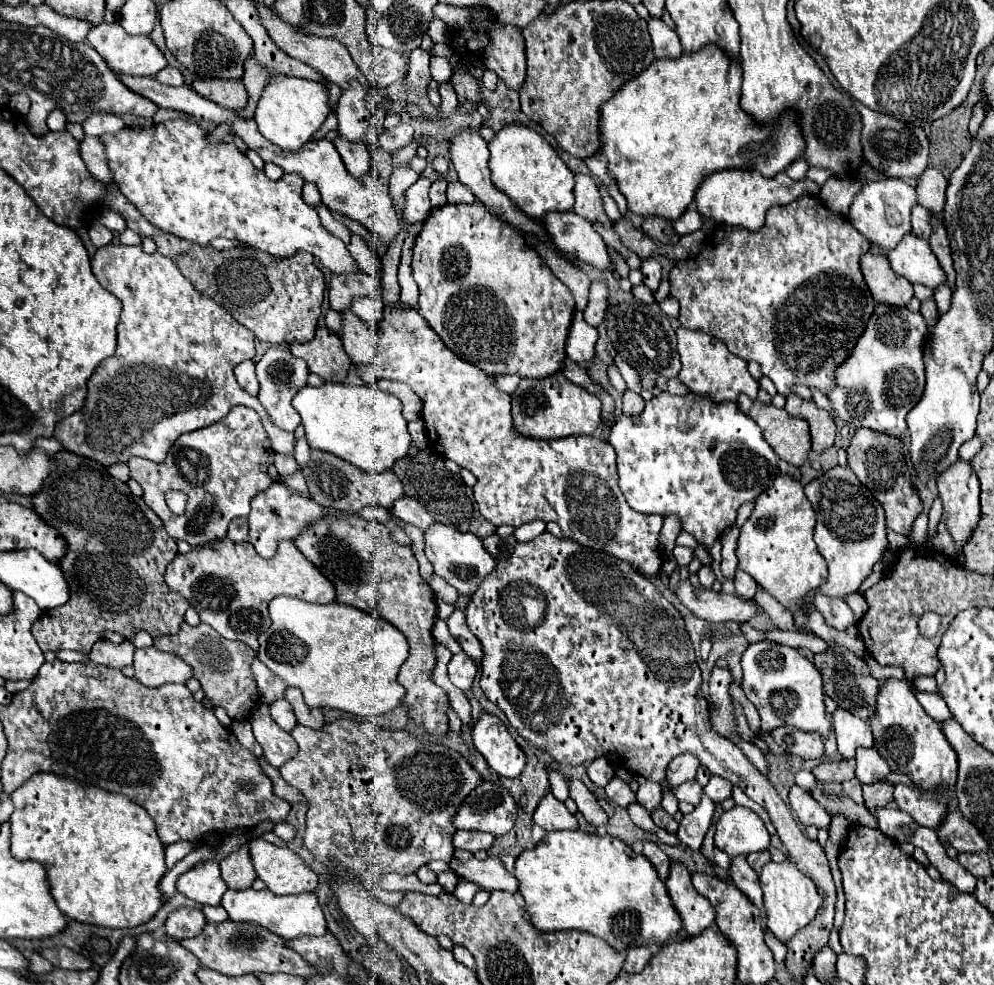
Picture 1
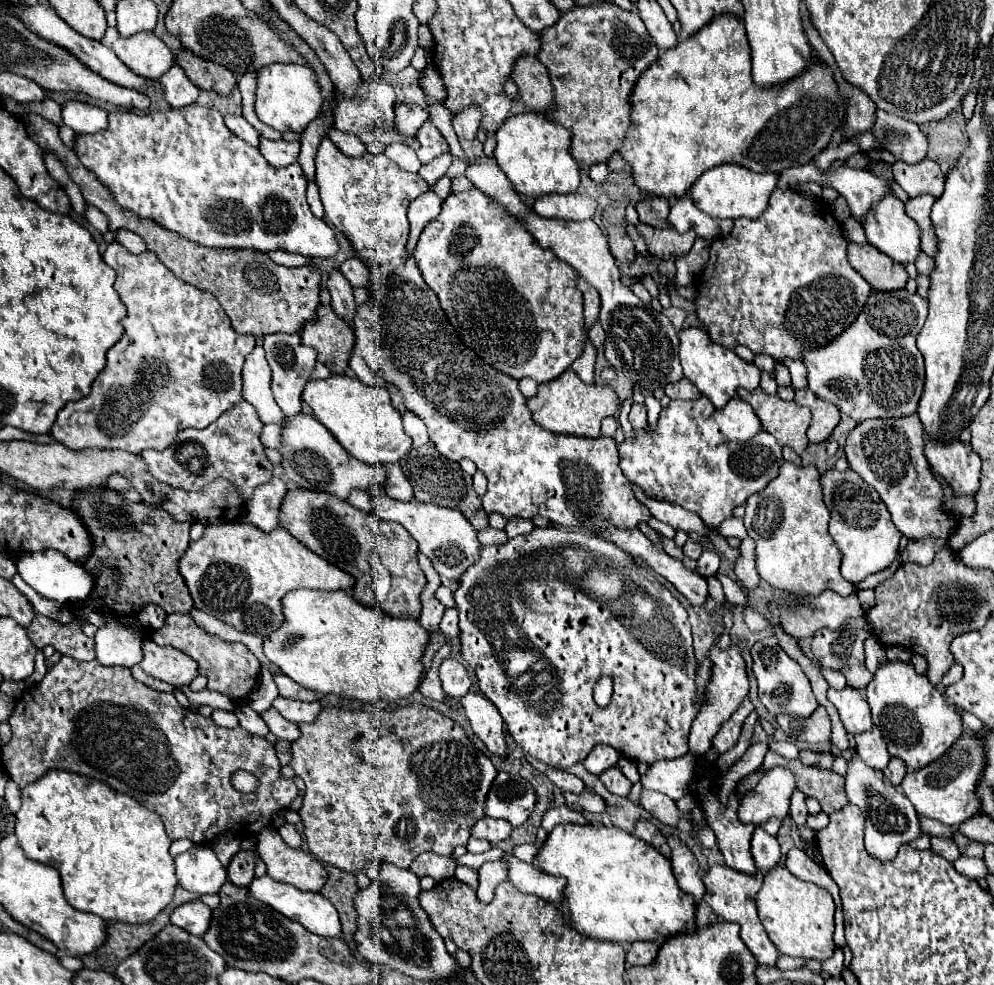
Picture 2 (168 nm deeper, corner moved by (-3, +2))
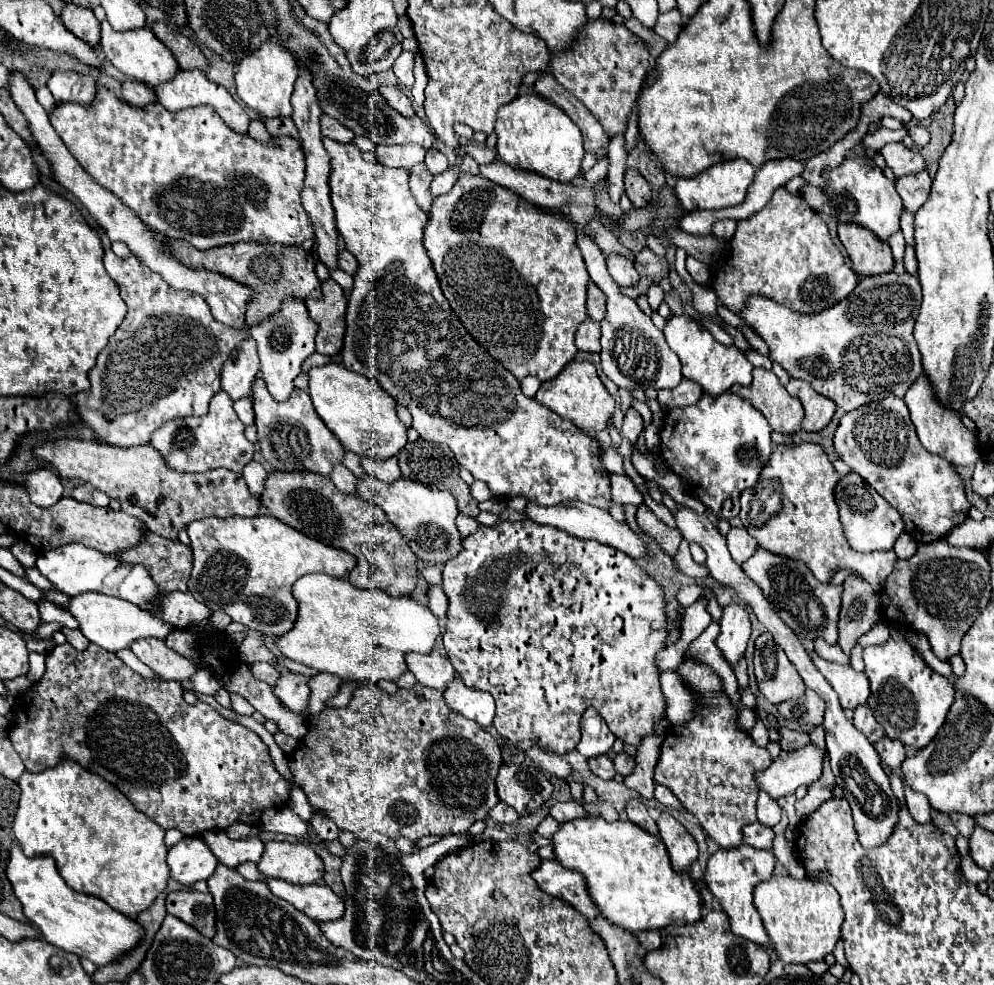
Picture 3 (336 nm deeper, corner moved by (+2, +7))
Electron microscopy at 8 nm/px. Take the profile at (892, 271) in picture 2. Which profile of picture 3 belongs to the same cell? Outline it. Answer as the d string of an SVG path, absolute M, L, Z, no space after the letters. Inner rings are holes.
M838 223L838 237L860 275L880 275L894 267L890 245L856 223Z

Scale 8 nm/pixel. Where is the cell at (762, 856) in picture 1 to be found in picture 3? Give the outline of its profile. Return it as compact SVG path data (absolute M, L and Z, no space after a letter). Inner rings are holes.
M758 821L744 827L744 843L756 849L772 849L772 839L774 839L772 827L766 827Z

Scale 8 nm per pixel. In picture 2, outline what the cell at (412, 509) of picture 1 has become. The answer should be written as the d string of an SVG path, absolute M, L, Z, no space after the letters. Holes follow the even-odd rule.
M389 464L389 466L385 466L385 470L387 470L387 474L389 474L389 480L387 480L387 484L385 484L387 494L389 494L391 498L395 498L395 500L401 500L401 502L413 500L413 488L411 488L411 484L407 482L407 478L403 476L399 464Z

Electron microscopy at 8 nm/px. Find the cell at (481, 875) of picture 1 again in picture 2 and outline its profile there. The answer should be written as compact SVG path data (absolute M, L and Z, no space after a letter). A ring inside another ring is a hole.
M505 854L501 858L501 862L505 862L505 866L507 866L507 880L519 892L539 896L539 898L553 902L553 904L561 902L559 898L563 896L563 888L565 888L563 878L555 878L545 872L539 872L533 864L521 862L513 854Z

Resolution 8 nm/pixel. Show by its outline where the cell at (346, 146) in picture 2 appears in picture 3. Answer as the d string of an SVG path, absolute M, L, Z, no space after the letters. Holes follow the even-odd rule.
M322 115L320 123L322 123L322 135L324 137L330 137L330 139L340 141L340 143L354 141L354 131L350 131L348 127L342 127L342 123L338 123L336 119L330 119L328 115Z

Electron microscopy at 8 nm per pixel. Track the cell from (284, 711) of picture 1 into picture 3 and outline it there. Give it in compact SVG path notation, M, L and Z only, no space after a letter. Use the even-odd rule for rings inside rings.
M288 673L278 679L278 685L274 687L274 693L280 697L280 701L294 713L302 713L308 705L310 687L308 679L300 673Z

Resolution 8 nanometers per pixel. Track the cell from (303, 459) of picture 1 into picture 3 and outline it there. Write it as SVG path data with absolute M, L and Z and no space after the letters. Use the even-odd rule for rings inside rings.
M246 337L242 345L230 353L230 359L222 365L222 389L236 401L240 397L252 397L252 383L260 371L260 359L256 353L256 343Z

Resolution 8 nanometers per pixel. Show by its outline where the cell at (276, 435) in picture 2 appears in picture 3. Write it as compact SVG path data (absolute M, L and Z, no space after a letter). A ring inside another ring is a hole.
M238 399L234 403L234 409L238 413L238 417L246 423L246 425L254 425L254 409L252 409L252 399Z

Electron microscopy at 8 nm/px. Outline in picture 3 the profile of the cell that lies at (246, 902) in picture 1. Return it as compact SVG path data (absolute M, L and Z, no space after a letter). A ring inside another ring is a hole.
M266 879L266 883L274 895L314 921L334 921L344 913L344 901L328 885L294 885L282 879Z

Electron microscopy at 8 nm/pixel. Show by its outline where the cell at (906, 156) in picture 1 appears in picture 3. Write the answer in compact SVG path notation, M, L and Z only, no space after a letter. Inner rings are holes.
M922 125L910 127L908 135L912 137L912 141L916 143L916 147L918 147L918 149L920 149L920 147L924 147L924 145L930 141L930 133L928 133L928 129L926 129L926 127L922 127Z

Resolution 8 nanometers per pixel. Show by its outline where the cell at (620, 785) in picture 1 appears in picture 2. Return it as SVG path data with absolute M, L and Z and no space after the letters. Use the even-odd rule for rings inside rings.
M609 768L607 772L603 772L601 782L605 784L605 788L617 796L627 796L631 790L631 782L621 774L619 768Z

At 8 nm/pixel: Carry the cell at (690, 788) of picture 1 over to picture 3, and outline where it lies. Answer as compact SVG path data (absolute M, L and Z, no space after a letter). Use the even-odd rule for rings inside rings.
M624 751L616 753L612 761L614 761L614 767L616 767L616 771L620 775L628 775L632 771L632 767L634 767L634 759L628 753L624 753Z

